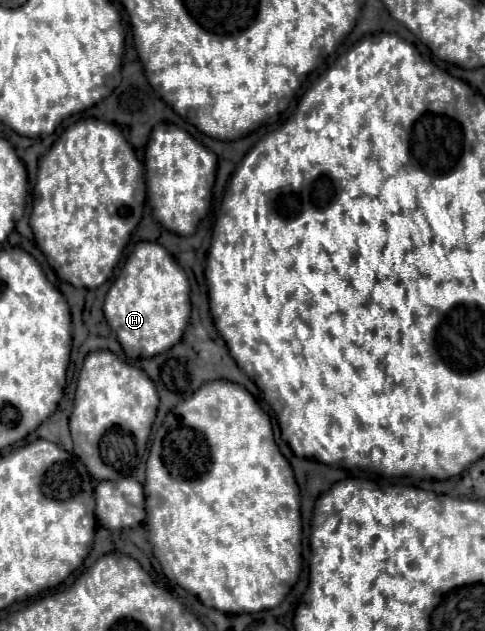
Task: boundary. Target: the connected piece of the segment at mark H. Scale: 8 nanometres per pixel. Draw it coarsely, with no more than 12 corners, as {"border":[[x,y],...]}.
{"border":[[139,242],[103,314],[129,358],[175,346],[189,280],[155,242]]}

